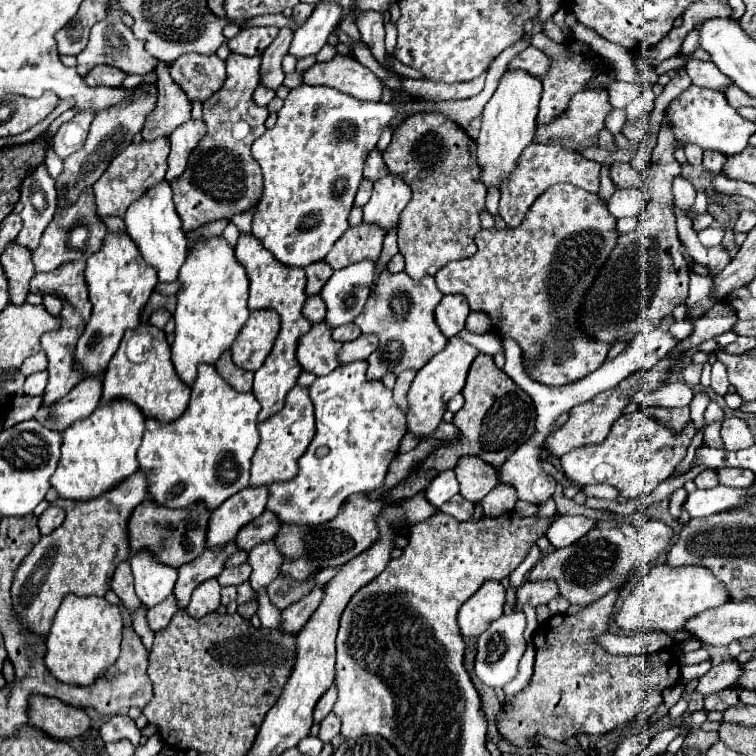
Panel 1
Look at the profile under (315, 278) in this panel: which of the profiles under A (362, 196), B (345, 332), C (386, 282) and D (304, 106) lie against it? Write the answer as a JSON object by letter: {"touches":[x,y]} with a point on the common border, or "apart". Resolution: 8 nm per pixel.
{"A":"apart","B":"apart","C":"apart","D":{"touches":[313,263]}}

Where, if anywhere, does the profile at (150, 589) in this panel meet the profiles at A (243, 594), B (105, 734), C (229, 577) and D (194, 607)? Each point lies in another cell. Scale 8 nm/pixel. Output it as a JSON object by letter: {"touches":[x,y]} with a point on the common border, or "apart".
{"A":"apart","B":"apart","C":"apart","D":"apart"}

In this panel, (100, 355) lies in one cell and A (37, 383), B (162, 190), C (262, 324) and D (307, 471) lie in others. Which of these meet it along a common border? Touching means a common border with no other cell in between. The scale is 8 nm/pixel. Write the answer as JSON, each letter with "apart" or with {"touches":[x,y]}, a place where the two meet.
{"A":"apart","B":{"touches":[142,256]},"C":"apart","D":"apart"}

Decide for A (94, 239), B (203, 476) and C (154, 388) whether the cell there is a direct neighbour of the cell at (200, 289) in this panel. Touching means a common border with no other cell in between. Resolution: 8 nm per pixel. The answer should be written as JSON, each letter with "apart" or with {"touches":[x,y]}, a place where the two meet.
{"A":"apart","B":{"touches":[197,370]},"C":{"touches":[176,370]}}

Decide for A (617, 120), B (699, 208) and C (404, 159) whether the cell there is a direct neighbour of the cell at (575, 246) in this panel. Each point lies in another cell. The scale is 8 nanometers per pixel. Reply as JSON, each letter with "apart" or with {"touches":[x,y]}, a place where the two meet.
{"A":"apart","B":"apart","C":{"touches":[464,258]}}

